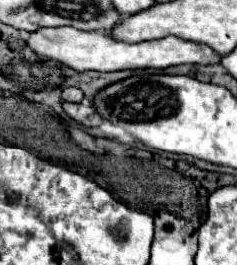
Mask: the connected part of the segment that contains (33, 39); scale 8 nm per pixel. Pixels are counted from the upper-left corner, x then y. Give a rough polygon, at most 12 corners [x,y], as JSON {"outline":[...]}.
{"outline":[[72,26],[28,34],[28,46],[76,72],[220,64],[176,36],[130,44]]}

